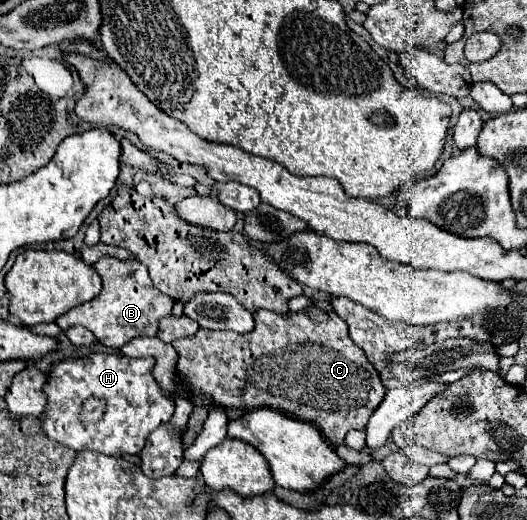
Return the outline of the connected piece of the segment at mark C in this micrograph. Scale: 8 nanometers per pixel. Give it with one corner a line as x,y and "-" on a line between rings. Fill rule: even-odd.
319,308
289,314
257,310
253,332
237,334
199,328
195,336
175,340
173,348
179,354
177,374
185,378
191,392
203,392
213,404
223,408
271,408
285,412
317,426
335,446
343,444
349,430
365,430
369,416
377,410
387,392
381,384
379,372
371,366
365,352
349,338
347,322
335,312
329,314

